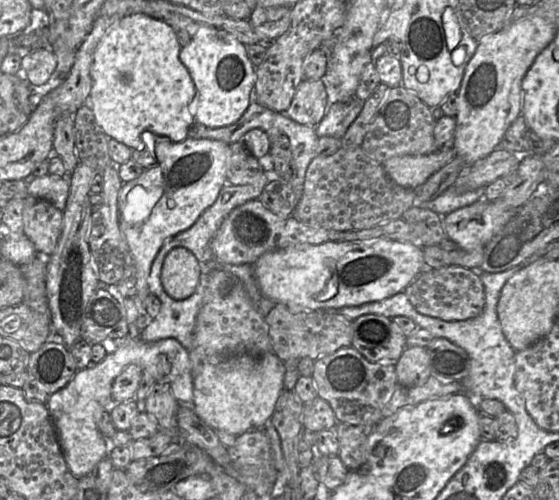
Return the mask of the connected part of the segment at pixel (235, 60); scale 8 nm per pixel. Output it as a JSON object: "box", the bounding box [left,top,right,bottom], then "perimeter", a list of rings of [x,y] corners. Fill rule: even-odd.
{"box":[179,26,256,128],"perimeter":[[[201,26],[190,43],[180,49],[179,59],[198,91],[196,122],[209,128],[236,123],[250,105],[256,80],[256,68],[248,57],[246,46],[223,32]]]}

